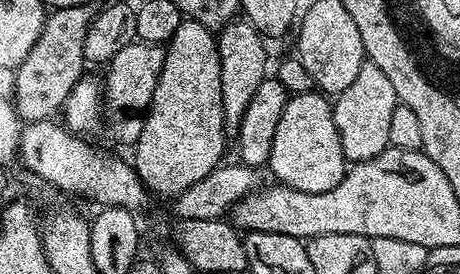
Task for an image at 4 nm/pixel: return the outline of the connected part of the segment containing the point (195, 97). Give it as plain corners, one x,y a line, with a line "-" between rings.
185,18
175,28
165,49
163,72
159,72
159,84
155,84
155,96
148,110
144,111
141,122
141,134
138,136
135,149
137,155
131,158
132,166
150,195
162,194
166,200
172,200
187,188
194,186
207,172
222,165
223,148
227,131
223,116
223,80
219,80
219,48
214,31
195,24
195,20

